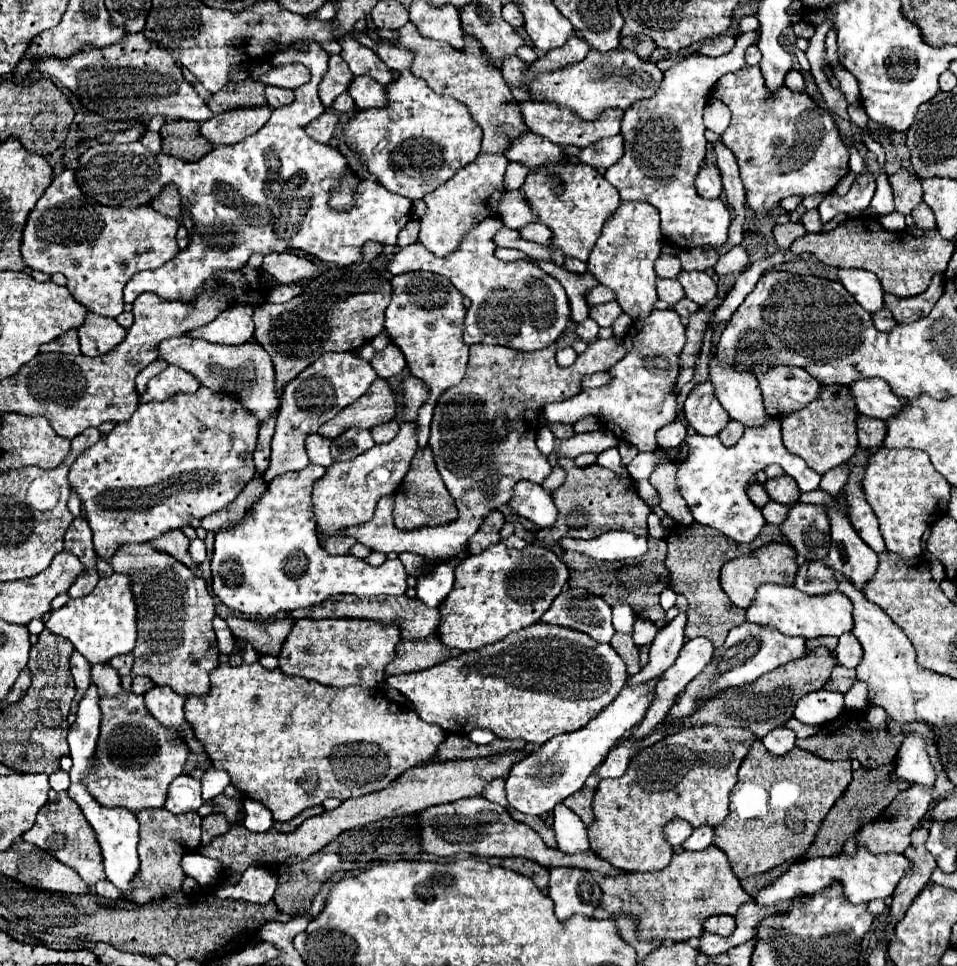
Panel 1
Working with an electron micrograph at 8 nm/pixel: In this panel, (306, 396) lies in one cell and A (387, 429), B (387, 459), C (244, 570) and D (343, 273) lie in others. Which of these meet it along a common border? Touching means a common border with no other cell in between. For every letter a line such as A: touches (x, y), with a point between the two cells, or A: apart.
A: apart
B: apart
C: touches (277, 475)
D: touches (309, 366)

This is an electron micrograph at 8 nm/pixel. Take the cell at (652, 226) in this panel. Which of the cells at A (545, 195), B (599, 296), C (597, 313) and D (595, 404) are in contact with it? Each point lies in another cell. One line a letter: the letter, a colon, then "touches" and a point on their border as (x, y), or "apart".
A: touches (601, 230)
B: touches (609, 289)
C: touches (619, 305)
D: touches (645, 317)

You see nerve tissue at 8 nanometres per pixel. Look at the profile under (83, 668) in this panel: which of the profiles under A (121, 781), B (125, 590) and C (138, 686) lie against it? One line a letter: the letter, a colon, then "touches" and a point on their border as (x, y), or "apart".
A: touches (90, 673)
B: touches (83, 656)
C: apart

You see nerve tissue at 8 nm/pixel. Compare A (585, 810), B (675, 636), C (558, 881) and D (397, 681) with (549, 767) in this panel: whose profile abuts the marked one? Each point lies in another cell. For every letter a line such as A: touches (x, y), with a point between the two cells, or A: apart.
A: touches (573, 793)
B: touches (644, 680)
C: apart
D: touches (587, 721)

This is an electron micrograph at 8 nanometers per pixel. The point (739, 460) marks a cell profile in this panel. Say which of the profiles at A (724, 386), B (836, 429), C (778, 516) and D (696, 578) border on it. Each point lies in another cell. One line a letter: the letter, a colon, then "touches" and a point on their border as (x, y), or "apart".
A: touches (758, 425)
B: touches (796, 454)
C: touches (763, 516)
D: touches (729, 536)

